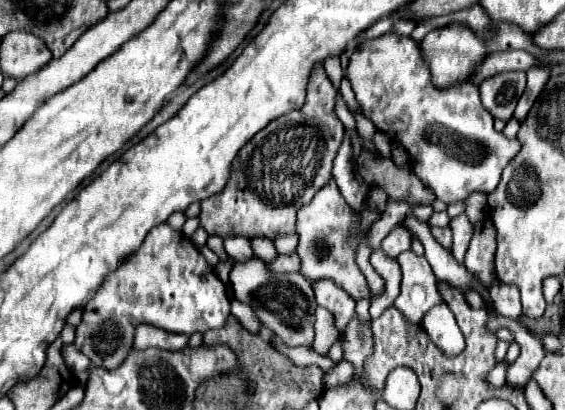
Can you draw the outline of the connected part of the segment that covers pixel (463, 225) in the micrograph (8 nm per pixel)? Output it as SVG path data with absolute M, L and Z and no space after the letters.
M459 214L457 218L451 220L449 226L451 226L451 230L453 230L453 248L451 248L451 252L453 252L453 256L455 256L459 262L463 262L463 256L465 256L465 252L467 252L469 240L471 240L471 236L473 236L473 224L469 222L467 214Z

